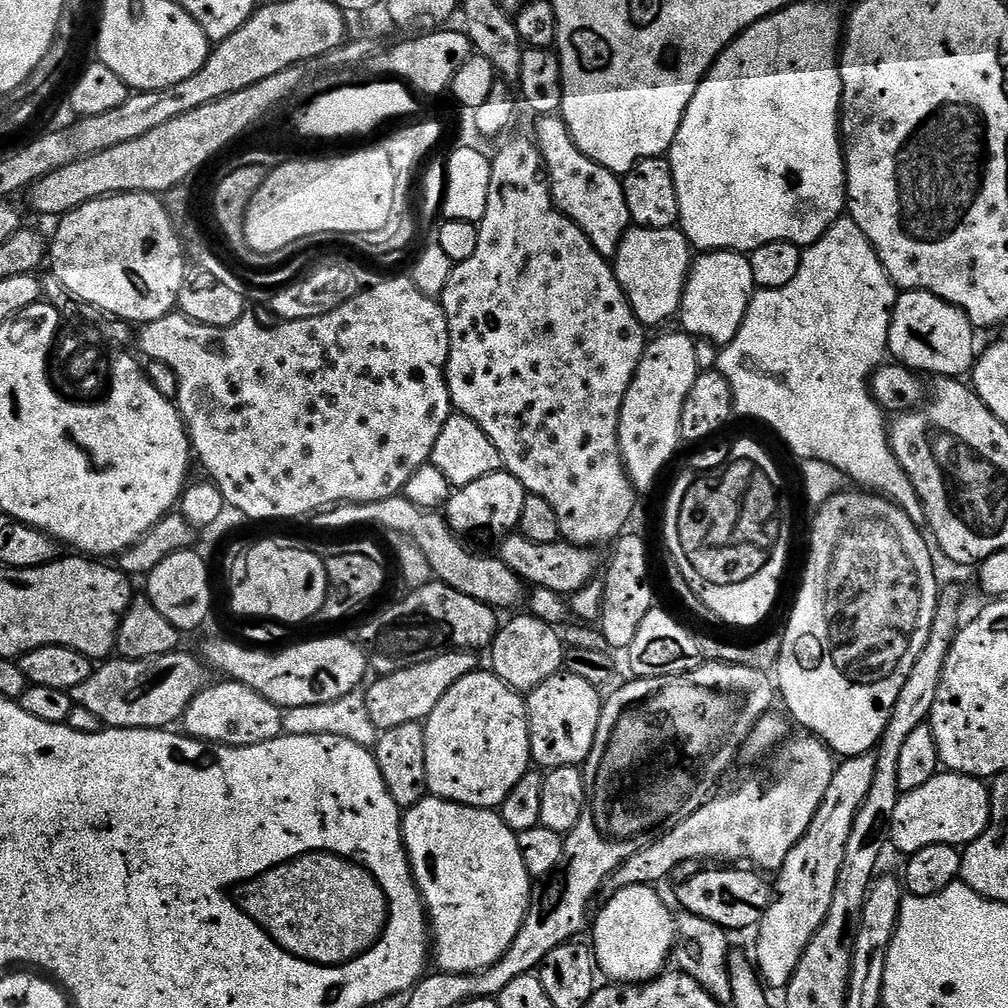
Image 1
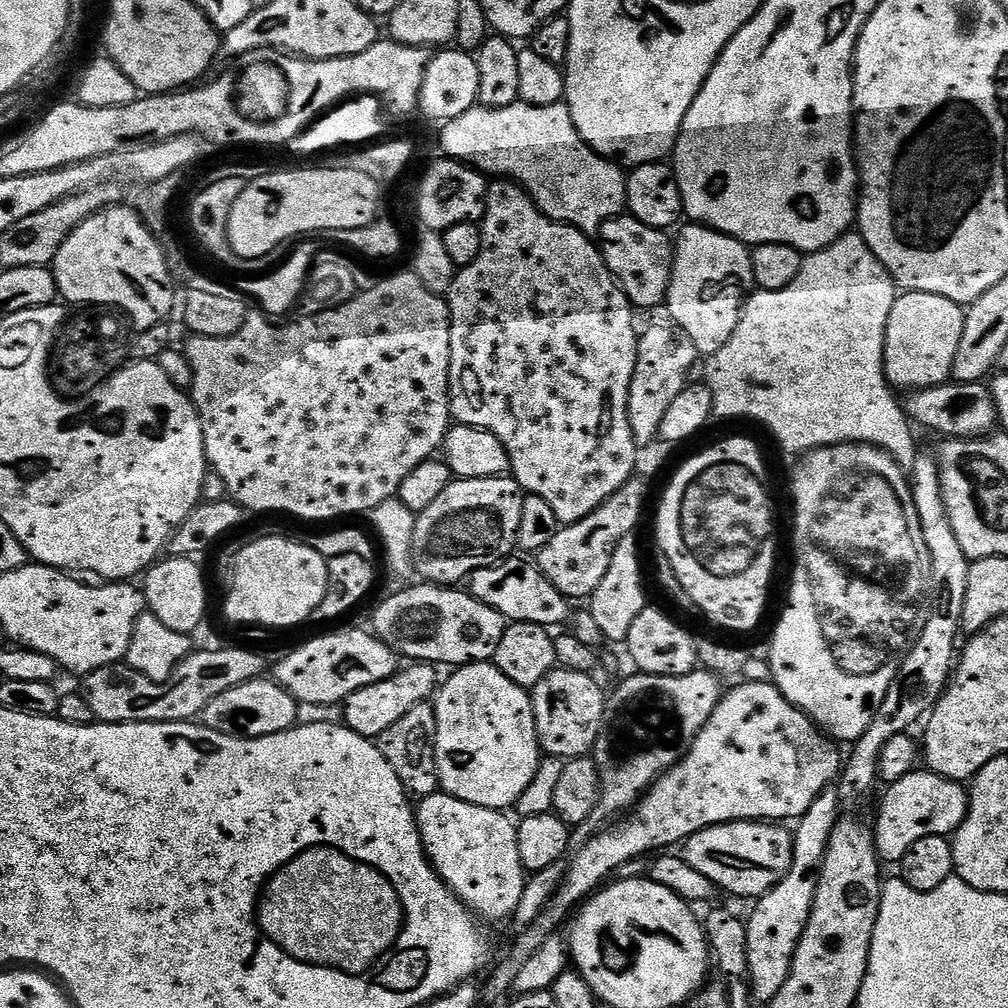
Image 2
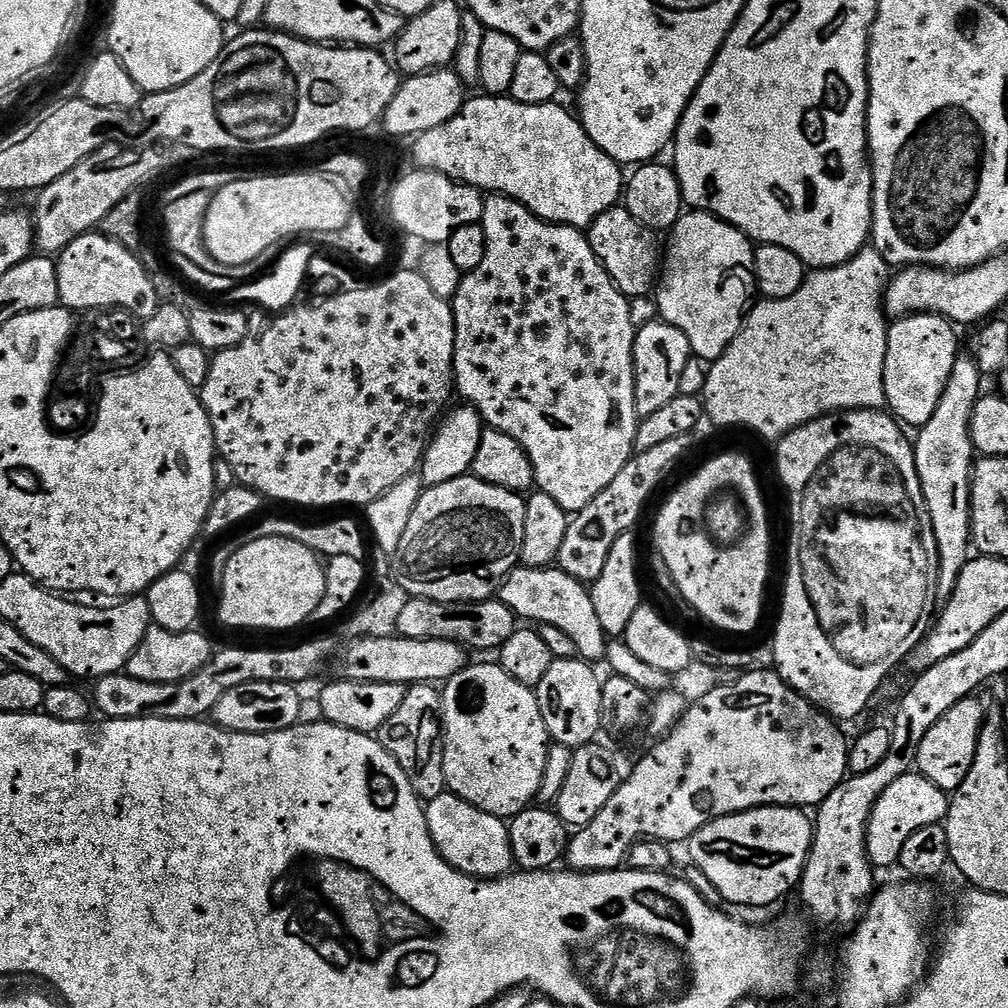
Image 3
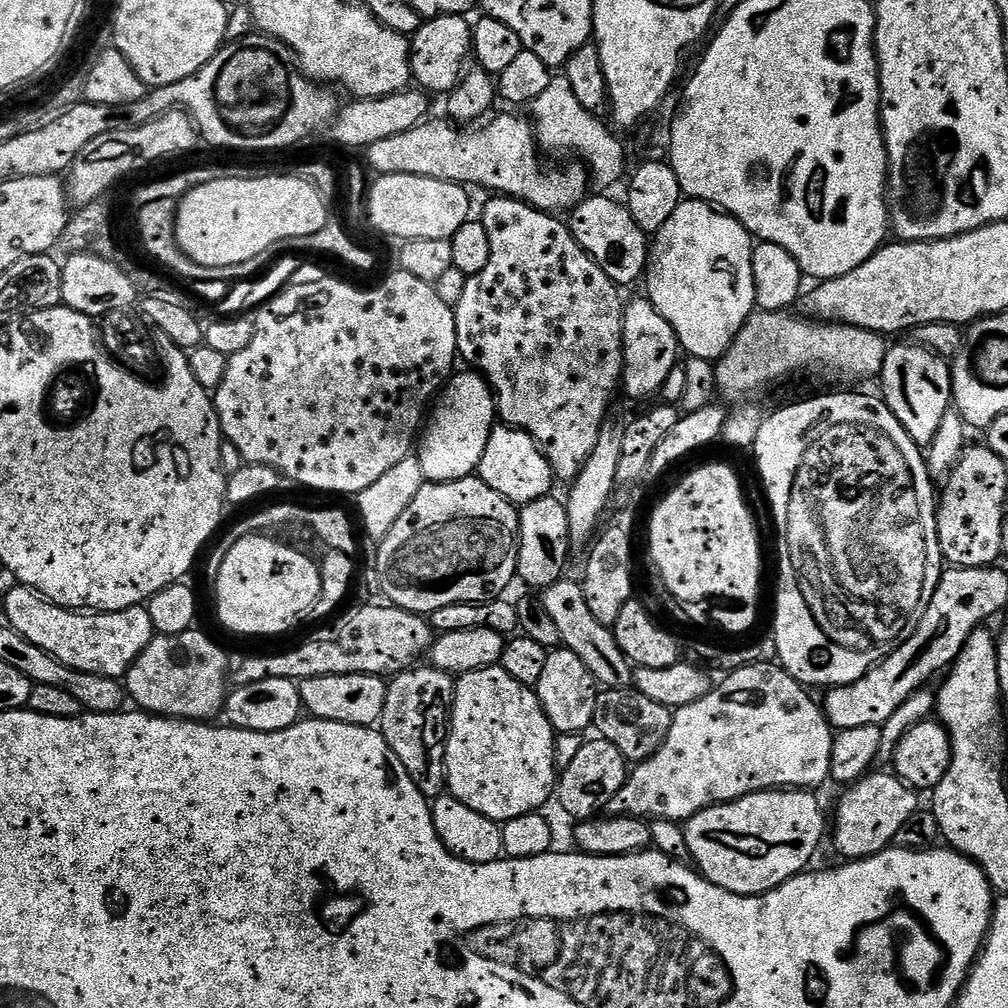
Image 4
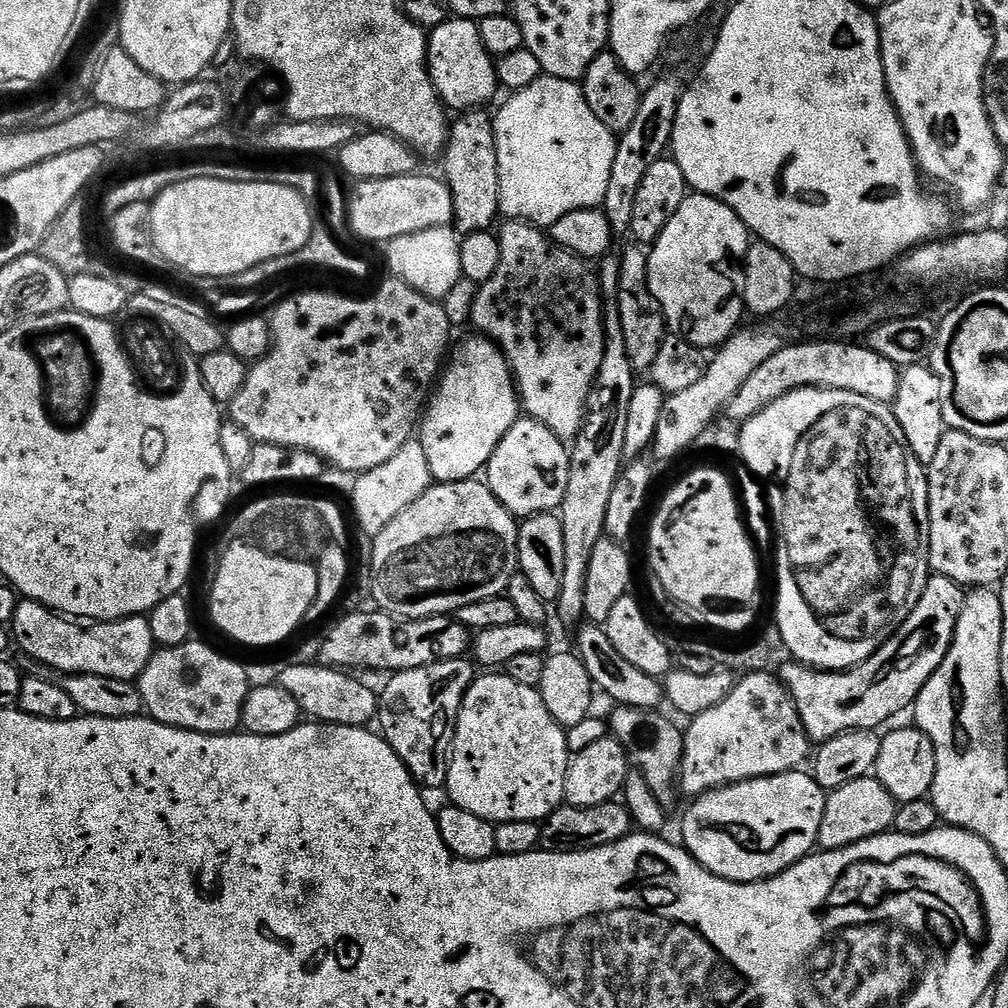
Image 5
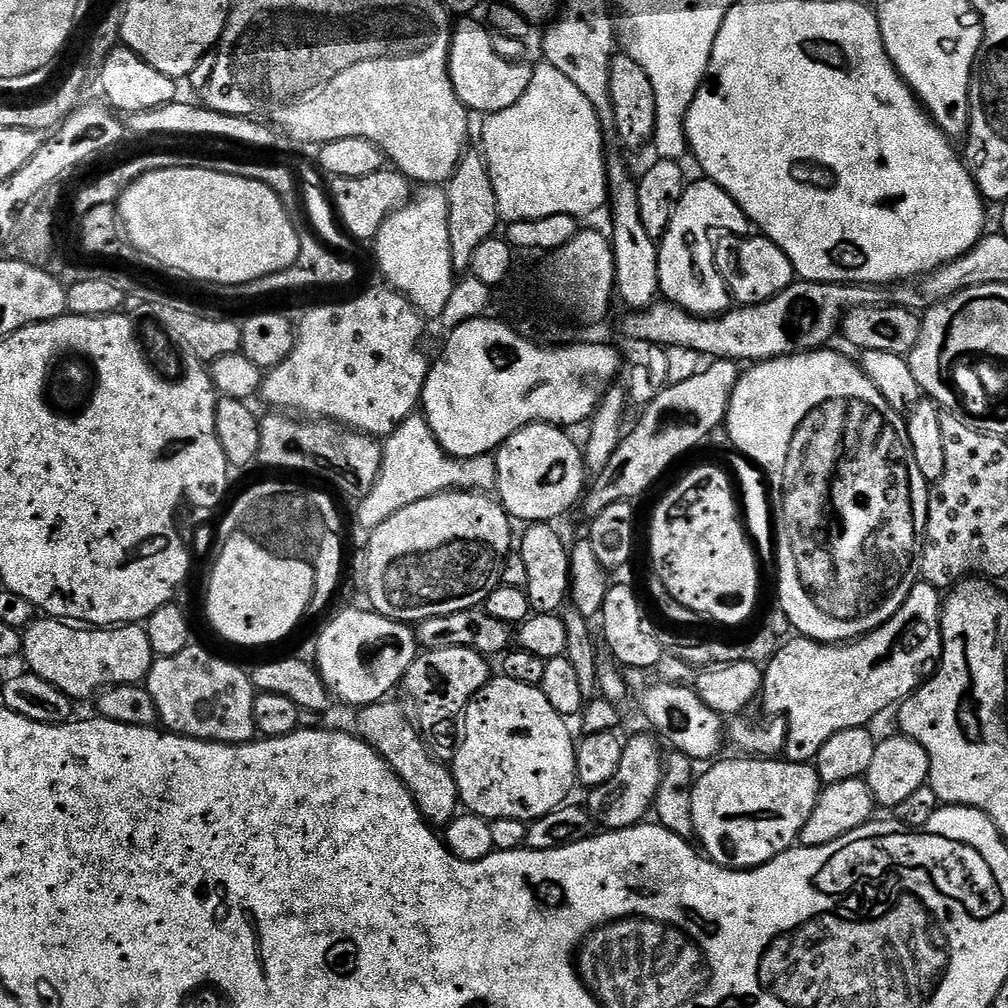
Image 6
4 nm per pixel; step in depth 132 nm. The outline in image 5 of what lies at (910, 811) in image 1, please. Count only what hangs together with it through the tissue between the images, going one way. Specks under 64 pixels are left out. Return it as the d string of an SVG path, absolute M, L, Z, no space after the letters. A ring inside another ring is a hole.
M869 774L846 786L838 786L827 793L826 810L822 810L822 826L818 826L817 845L823 851L838 850L854 842L862 842L871 836L889 831L896 823L896 799L878 782L875 775Z

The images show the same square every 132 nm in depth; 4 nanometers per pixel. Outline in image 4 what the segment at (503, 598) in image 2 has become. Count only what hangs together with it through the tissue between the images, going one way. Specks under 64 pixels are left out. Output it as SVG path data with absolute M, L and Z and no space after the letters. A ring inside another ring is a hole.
M565 578L554 586L543 589L542 599L550 618L558 626L563 647L569 648L582 662L586 662L586 670L596 680L597 685L605 689L631 688L634 684L634 668L624 651L618 646L612 628L602 626L594 614L590 614L590 606L586 606L584 589L579 583L576 584L571 578Z

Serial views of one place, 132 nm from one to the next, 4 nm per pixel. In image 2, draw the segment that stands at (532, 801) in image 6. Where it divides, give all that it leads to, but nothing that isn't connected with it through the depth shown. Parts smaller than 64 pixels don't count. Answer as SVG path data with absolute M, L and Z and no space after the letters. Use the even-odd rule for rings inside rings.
M492 662L466 664L453 672L434 697L439 791L474 806L511 809L542 759L529 689L510 682Z

